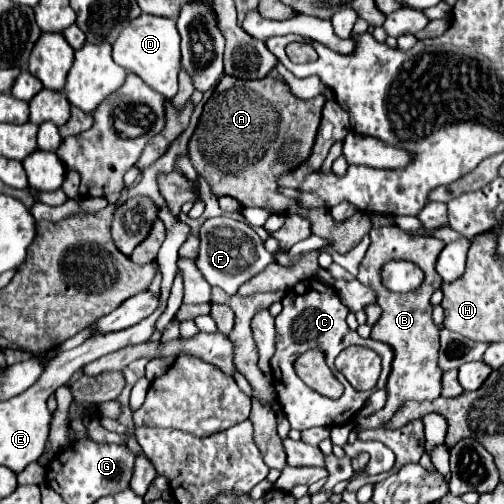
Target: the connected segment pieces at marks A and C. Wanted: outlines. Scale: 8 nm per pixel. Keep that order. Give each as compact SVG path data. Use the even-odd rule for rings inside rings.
M224 76L220 84L214 88L212 96L206 100L200 122L188 142L188 154L192 158L192 166L196 172L210 184L210 190L214 196L232 196L236 198L244 208L246 206L260 206L268 208L274 214L300 214L306 216L312 222L312 232L316 236L332 240L332 250L346 254L350 248L354 248L364 234L372 228L372 220L364 212L356 212L352 218L348 218L344 224L336 224L328 210L304 210L294 204L294 200L288 200L286 196L280 196L276 176L294 170L298 164L306 160L306 156L312 152L314 136L320 124L324 98L316 96L310 100L298 100L290 94L288 86L282 80L276 78L262 78L262 80L242 80L234 76Z
M308 282L304 286L304 294L300 294L298 290L290 290L284 300L282 300L282 312L276 316L276 354L272 358L272 374L274 374L274 388L276 388L276 400L282 406L282 412L286 414L288 422L292 428L296 430L306 430L312 426L336 426L336 424L344 424L348 422L356 412L362 410L364 402L370 398L372 392L356 392L346 378L336 370L334 360L336 356L348 348L348 346L364 346L364 348L372 348L381 358L382 372L378 379L376 388L384 388L388 374L390 374L390 364L392 364L392 348L388 348L388 344L380 344L372 338L360 338L354 330L350 330L346 326L346 314L348 308L340 302L340 298L336 296L334 288L320 284L320 282ZM308 350L322 350L326 354L326 362L330 366L330 370L336 374L336 378L344 384L344 394L336 400L320 396L318 392L314 392L310 386L306 386L294 370L294 362L300 354L308 352Z

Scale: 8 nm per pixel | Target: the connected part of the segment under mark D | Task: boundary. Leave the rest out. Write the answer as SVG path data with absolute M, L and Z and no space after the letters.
M142 14L134 18L112 44L112 60L126 72L138 74L148 86L166 98L174 98L178 92L178 72L180 72L180 34L176 22L164 16Z

